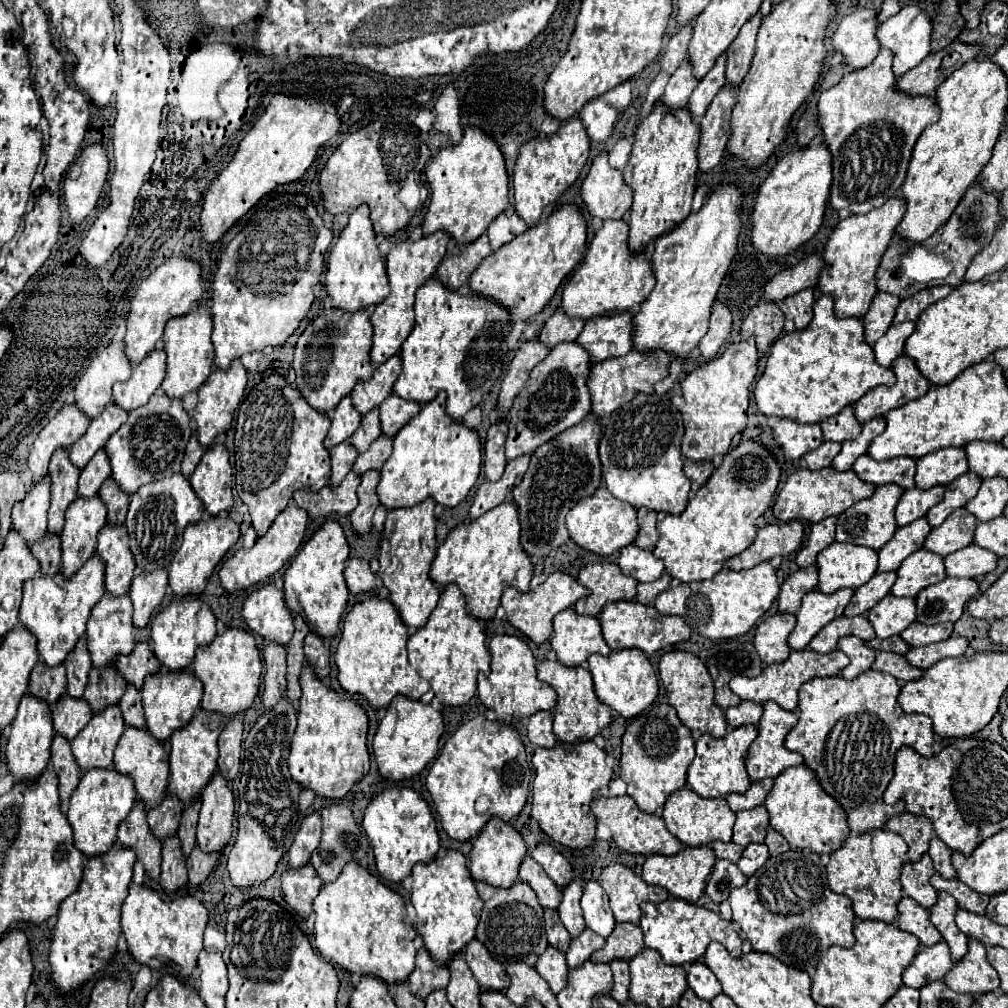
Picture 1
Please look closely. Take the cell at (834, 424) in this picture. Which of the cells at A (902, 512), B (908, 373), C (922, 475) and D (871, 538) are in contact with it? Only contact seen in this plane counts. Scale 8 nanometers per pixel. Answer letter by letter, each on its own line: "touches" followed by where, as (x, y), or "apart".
A: apart
B: touches (856, 416)
C: apart
D: apart

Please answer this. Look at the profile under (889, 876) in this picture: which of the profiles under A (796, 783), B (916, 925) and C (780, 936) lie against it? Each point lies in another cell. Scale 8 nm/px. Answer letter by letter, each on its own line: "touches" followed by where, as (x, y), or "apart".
A: touches (841, 844)
B: touches (897, 909)
C: touches (840, 893)

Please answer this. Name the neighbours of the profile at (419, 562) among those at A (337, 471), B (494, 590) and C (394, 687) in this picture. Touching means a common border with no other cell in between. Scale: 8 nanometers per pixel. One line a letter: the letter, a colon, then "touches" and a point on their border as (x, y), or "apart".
A: apart
B: touches (430, 571)
C: touches (398, 611)

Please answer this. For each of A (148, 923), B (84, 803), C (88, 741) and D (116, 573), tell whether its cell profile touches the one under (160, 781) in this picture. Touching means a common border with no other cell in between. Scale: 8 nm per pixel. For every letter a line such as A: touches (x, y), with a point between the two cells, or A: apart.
A: apart
B: touches (130, 776)
C: touches (116, 745)
D: apart

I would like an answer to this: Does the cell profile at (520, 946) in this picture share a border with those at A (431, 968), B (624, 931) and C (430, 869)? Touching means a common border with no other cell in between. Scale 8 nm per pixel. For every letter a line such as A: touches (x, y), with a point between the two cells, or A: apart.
A: apart
B: apart
C: touches (481, 908)

